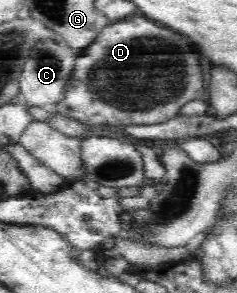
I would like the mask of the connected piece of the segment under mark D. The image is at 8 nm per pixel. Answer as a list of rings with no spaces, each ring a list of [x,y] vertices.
[[[145,17],[117,20],[105,26],[98,38],[79,52],[74,75],[76,82],[73,82],[66,98],[54,105],[52,110],[55,114],[79,121],[90,128],[113,125],[110,129],[120,129],[125,125],[163,123],[181,116],[179,111],[183,105],[187,105],[191,100],[199,100],[205,93],[197,51],[189,43],[185,43],[179,33],[159,27],[155,21],[149,21]]]

